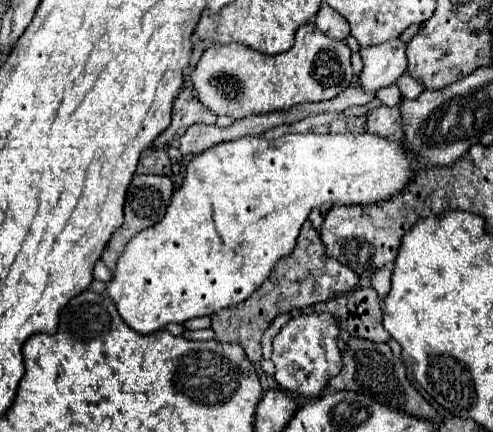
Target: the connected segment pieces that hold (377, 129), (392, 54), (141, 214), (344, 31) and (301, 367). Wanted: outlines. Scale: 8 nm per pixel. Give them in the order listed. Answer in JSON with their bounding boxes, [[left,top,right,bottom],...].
[[367,105,403,141],[357,39,407,93],[101,175,174,271],[315,5,349,39],[271,313,343,397]]

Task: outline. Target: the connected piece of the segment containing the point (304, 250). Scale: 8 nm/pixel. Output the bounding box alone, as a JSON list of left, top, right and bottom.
[211,221,359,365]

